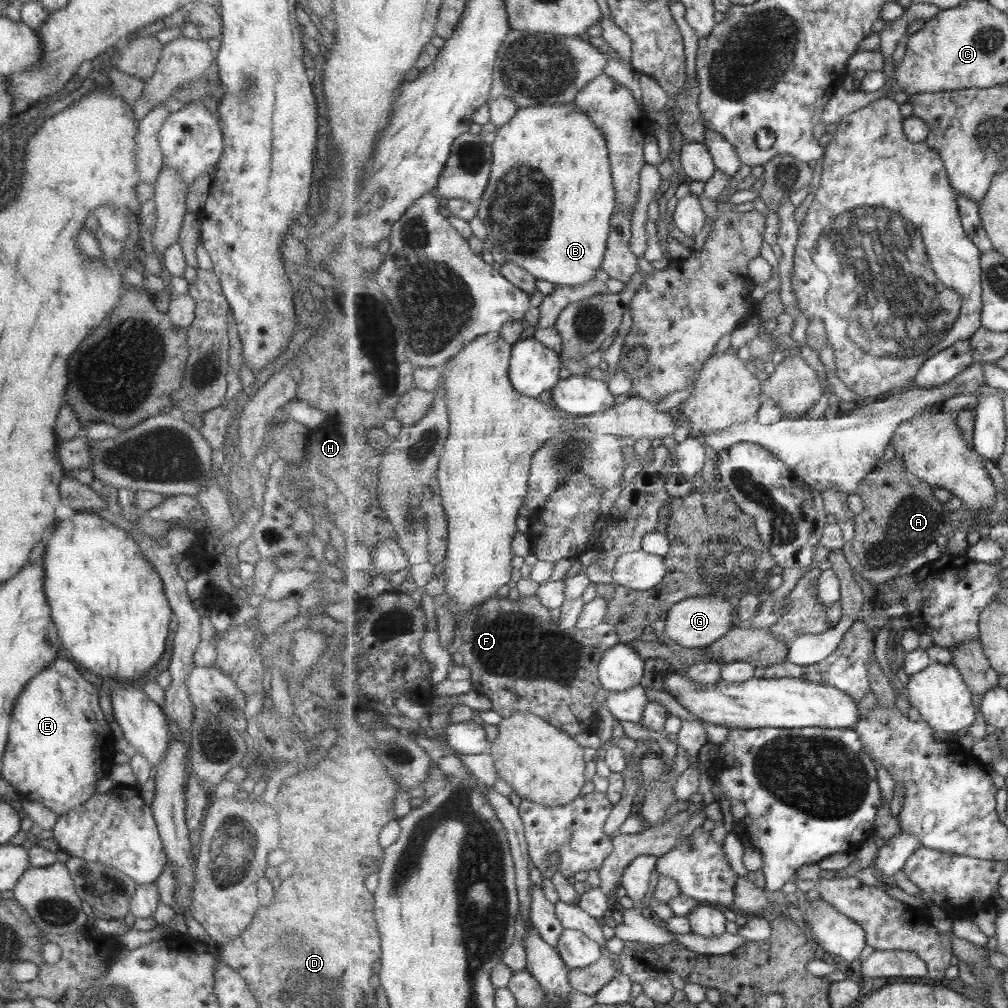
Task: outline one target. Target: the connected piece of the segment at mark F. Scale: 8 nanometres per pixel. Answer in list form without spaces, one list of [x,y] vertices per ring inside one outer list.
[[[520,595],[516,601],[498,596],[487,599],[456,622],[456,633],[447,650],[455,665],[470,669],[474,690],[488,697],[492,709],[503,718],[509,718],[516,712],[530,712],[572,737],[585,732],[592,733],[599,721],[593,702],[597,692],[604,688],[598,676],[600,662],[607,650],[619,644],[619,634],[615,626],[606,622],[598,627],[575,627],[565,631],[559,623],[551,620],[549,610],[537,595]]]

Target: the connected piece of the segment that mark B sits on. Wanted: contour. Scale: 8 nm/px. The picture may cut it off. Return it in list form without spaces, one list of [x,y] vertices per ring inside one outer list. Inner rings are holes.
[[[557,103],[552,105],[531,105],[527,108],[520,108],[517,114],[499,127],[497,140],[493,144],[493,176],[490,176],[488,187],[481,197],[481,208],[479,216],[485,224],[489,224],[489,214],[491,214],[491,226],[495,234],[495,245],[498,246],[507,262],[514,262],[528,270],[539,280],[546,280],[556,285],[575,286],[588,283],[596,278],[596,272],[601,270],[604,258],[608,249],[608,240],[612,231],[612,218],[616,211],[616,188],[612,173],[612,160],[608,141],[604,132],[595,124],[595,121],[577,105],[573,103]]]

